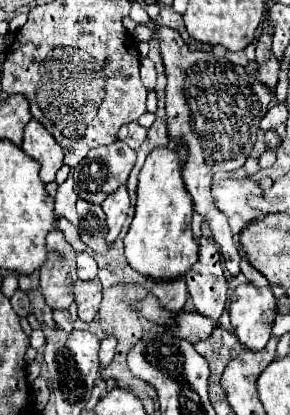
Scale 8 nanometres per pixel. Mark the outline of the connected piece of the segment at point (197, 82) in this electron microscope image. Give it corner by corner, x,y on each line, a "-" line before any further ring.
162,29
160,41
162,41
162,55
164,55
166,77
168,77
168,85
166,85
166,117
168,119
166,119
166,125
168,125
168,133
170,133
172,141
176,145
186,145
186,153
188,153
188,157
182,165
182,179
184,179
188,193
192,195
194,209
202,217
210,219
212,239
220,247
230,275
238,275
240,273
240,259
242,259
240,245
234,239
234,233
228,225
228,219
212,205
210,179
212,179
214,171
218,171
218,169
238,169
246,163
246,159
248,159
248,155
256,143
258,125
260,125
262,117
266,115
268,105
272,101
272,91
256,75
250,75
244,67
234,65
228,59
218,57
218,55
208,53
208,51
192,51
182,41
180,33
174,29

